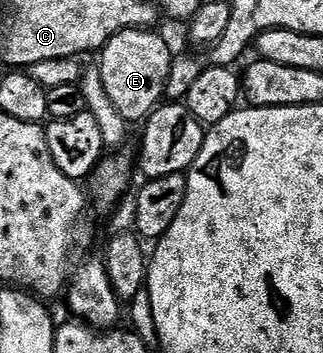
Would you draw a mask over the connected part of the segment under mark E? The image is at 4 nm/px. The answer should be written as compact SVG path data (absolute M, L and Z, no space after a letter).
M125 29L108 39L99 57L96 68L116 111L127 123L145 122L166 97L168 75L174 65L169 43L154 29Z

